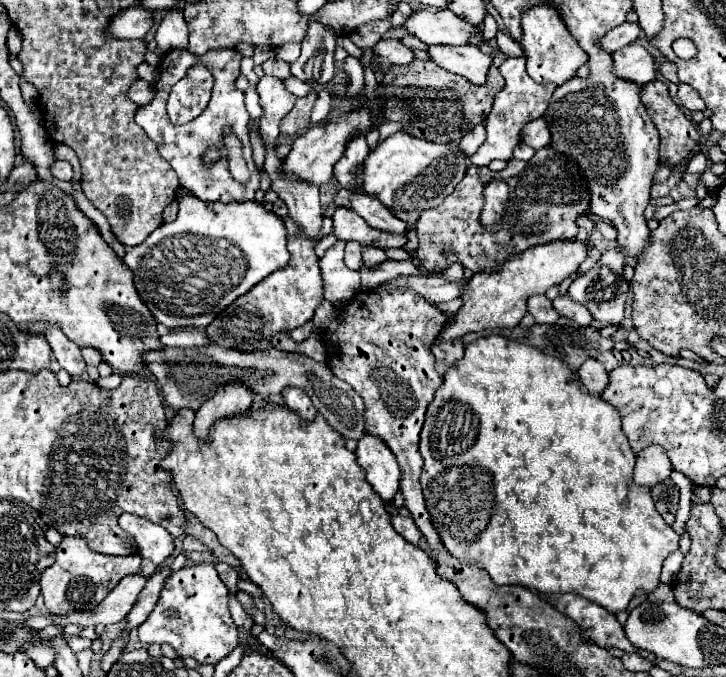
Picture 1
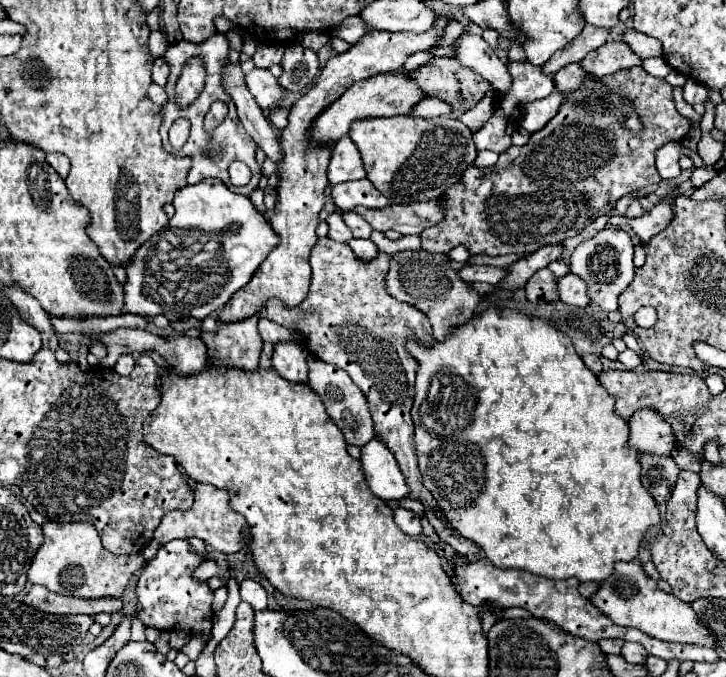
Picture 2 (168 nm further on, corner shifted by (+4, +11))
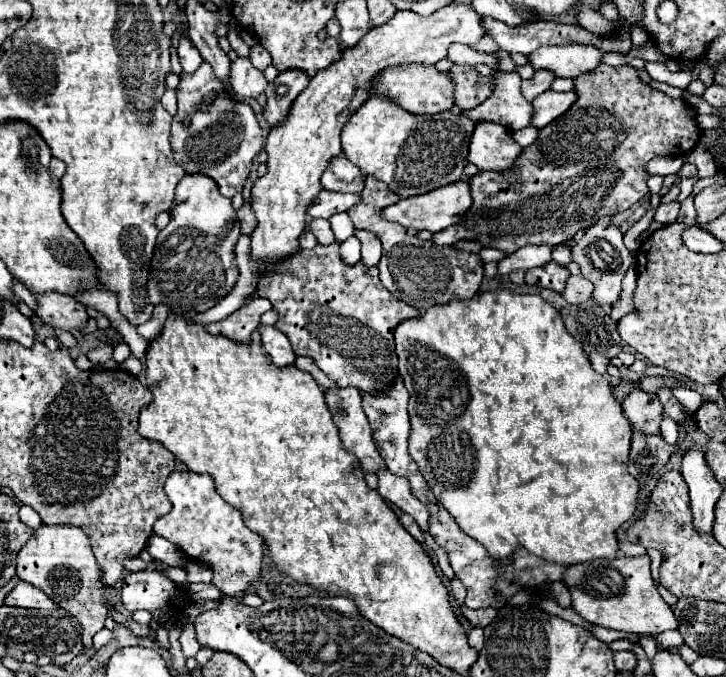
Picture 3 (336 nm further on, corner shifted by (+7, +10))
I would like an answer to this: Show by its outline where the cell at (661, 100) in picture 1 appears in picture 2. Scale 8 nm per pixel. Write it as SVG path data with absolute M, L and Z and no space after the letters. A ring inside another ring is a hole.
M642 67L612 73L610 77L602 79L612 89L612 97L628 97L636 105L636 111L644 121L644 131L640 135L632 135L626 127L622 127L622 117L612 105L586 107L584 103L566 101L544 129L530 135L530 141L524 147L510 147L504 151L490 171L470 165L464 171L464 177L444 191L444 197L440 199L444 219L420 233L422 249L428 253L450 253L450 249L464 245L470 255L532 253L544 245L562 243L568 237L576 237L588 221L592 223L598 215L608 213L626 193L642 191L642 195L650 195L662 179L654 165L656 151L670 141L680 143L690 131L690 119L678 113L672 97L672 85L668 85L664 79L652 77ZM482 181L490 181L492 189L480 193L478 187Z

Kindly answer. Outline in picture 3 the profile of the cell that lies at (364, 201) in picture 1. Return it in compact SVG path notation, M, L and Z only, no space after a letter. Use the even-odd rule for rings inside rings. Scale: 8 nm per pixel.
M321 190L317 198L311 202L307 214L311 218L331 218L333 214L347 212L355 202L359 202L359 194L341 194L341 192L329 192Z

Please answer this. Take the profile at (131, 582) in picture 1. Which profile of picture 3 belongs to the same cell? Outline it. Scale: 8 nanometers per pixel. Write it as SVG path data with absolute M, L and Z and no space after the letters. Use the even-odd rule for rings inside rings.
M21 582L5 596L5 606L21 606L21 608L37 608L37 610L55 610L57 606L47 598L45 592L37 590L29 582Z

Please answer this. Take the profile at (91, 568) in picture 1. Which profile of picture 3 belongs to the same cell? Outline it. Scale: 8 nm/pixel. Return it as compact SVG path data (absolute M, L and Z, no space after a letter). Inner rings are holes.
M41 526L17 554L15 574L43 590L57 606L71 612L83 628L83 648L93 646L93 636L103 628L107 618L105 590L99 580L99 568L89 538L77 526Z

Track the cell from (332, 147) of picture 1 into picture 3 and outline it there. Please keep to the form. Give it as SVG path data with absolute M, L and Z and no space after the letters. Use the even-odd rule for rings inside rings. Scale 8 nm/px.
M403 64L387 68L373 82L373 94L389 96L401 108L413 114L437 114L443 110L451 110L455 106L453 90L455 86L453 80L449 78L449 72L439 72L435 66L425 66L425 64Z

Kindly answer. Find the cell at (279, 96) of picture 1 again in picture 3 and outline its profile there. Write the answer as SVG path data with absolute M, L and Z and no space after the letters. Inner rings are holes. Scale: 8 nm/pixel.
M237 58L235 62L231 62L229 82L237 100L249 100L267 88L267 80L263 72L257 70L249 62L249 58Z

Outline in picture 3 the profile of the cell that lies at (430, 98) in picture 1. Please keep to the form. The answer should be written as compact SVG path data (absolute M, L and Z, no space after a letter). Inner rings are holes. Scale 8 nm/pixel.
M453 66L451 78L455 82L455 104L461 110L471 110L493 94L493 76L481 76L473 66Z

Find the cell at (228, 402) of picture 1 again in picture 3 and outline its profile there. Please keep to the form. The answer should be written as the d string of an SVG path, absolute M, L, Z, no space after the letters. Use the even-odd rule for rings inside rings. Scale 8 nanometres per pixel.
M253 296L247 306L235 310L233 314L229 314L227 318L207 324L207 332L209 334L221 334L227 336L231 340L237 342L249 342L251 340L251 332L259 326L259 318L263 312L271 310L271 302L267 298L261 296Z

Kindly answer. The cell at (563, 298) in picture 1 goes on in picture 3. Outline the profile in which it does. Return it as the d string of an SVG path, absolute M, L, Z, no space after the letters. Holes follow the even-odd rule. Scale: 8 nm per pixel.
M569 276L567 286L563 290L563 298L569 304L581 304L581 302L589 300L591 294L593 294L593 284L587 278L583 278L583 276Z

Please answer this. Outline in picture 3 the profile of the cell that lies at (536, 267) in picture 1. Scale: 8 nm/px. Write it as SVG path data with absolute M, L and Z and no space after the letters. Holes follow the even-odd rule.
M559 244L555 250L553 250L553 260L557 262L557 264L569 264L571 262L571 248L569 246L565 246L565 244Z

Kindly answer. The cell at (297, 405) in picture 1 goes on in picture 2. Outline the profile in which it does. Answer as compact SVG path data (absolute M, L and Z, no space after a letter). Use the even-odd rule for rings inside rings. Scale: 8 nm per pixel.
M276 343L272 367L278 371L280 377L288 379L290 383L306 383L308 381L308 367L306 367L308 351L296 343Z

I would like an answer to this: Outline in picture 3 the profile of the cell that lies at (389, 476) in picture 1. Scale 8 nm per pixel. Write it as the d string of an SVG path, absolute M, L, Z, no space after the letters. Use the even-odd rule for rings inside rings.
M381 470L381 474L377 474L377 476L379 476L379 490L377 492L387 502L395 504L401 512L411 514L413 520L419 524L419 528L423 532L429 532L427 530L429 528L427 526L427 518L429 518L427 506L413 496L413 492L409 488L409 482L405 478L399 478L399 476L391 474L389 470Z

